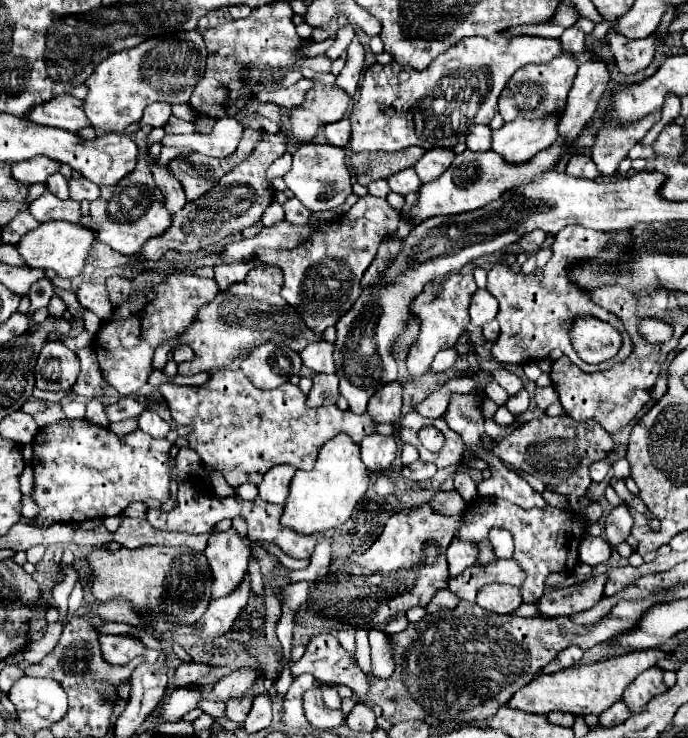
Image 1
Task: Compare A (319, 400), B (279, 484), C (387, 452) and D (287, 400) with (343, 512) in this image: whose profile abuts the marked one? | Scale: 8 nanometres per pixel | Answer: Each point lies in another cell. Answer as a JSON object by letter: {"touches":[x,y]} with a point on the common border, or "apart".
{"A":"apart","B":{"touches":[288,488]},"C":{"touches":[363,462]},"D":{"touches":[327,442]}}

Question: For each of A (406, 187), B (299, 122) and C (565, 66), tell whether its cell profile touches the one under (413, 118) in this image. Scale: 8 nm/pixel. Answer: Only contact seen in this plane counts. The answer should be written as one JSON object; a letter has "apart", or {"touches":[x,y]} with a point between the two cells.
{"A":"apart","B":{"touches":[349,108]},"C":{"touches":[526,65]}}

